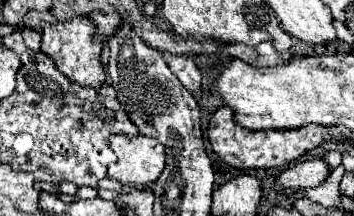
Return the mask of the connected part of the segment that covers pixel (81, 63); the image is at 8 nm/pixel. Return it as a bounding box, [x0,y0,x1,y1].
[42,17,106,87]

